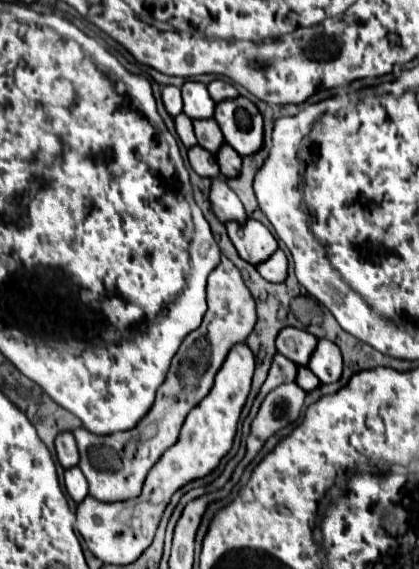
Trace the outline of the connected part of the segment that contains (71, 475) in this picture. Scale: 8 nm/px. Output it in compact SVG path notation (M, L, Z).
M72 467L72 469L66 469L64 479L66 479L66 491L68 491L68 495L70 495L76 503L80 503L80 501L88 495L86 477L82 475L82 471L80 471L78 467Z

